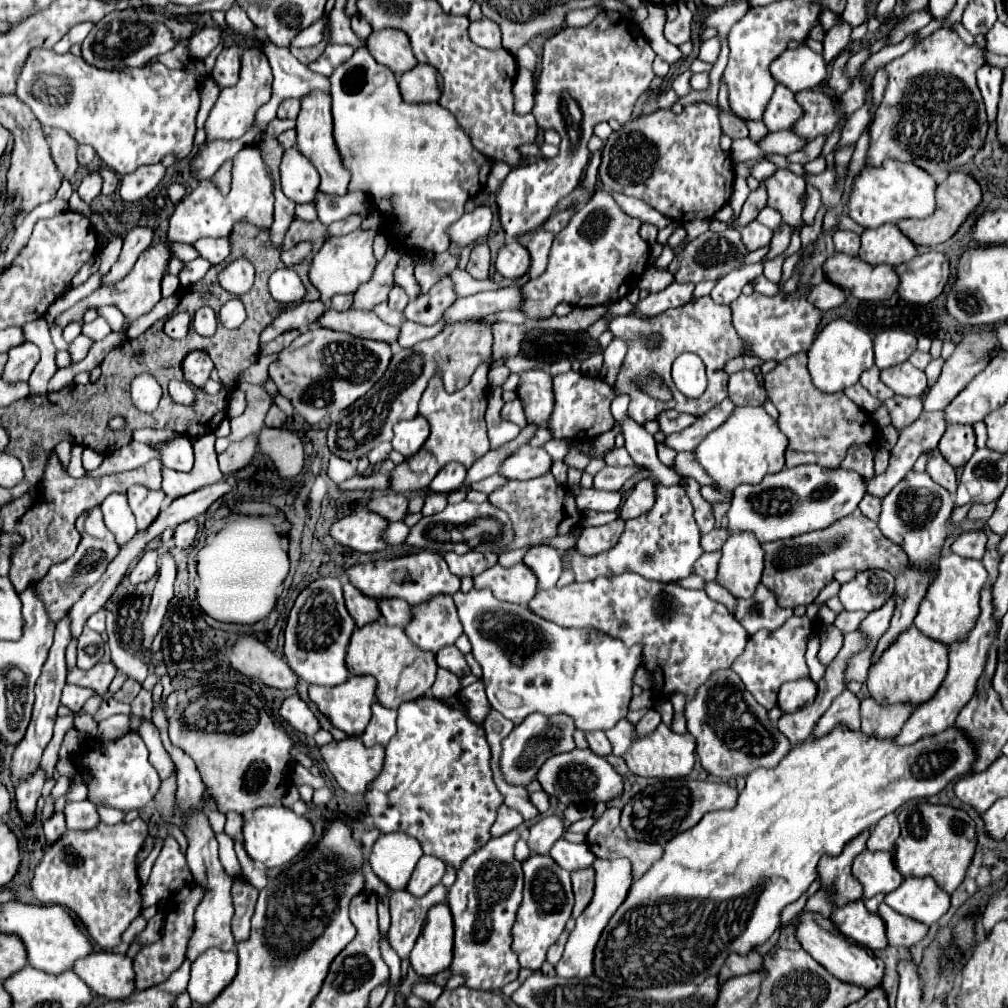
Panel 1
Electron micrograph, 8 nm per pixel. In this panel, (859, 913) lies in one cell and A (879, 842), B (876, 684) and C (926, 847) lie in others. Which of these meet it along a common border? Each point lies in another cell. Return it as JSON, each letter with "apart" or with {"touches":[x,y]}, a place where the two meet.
{"A":"apart","B":"apart","C":"apart"}

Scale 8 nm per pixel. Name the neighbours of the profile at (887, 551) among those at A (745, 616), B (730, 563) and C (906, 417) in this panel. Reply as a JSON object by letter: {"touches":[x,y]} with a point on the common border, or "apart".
{"A":{"touches":[775,596]},"B":{"touches":[764,562]},"C":"apart"}

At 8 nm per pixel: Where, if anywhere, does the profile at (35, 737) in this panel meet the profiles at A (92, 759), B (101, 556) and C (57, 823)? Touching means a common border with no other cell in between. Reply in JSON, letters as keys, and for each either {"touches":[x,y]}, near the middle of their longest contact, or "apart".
{"A":"apart","B":{"touches":[61,617]},"C":"apart"}

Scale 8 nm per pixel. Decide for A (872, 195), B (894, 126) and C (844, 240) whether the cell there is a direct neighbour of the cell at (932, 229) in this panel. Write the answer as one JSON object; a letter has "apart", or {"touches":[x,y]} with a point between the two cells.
{"A":{"touches":[928,216]},"B":{"touches":[954,170]},"C":"apart"}

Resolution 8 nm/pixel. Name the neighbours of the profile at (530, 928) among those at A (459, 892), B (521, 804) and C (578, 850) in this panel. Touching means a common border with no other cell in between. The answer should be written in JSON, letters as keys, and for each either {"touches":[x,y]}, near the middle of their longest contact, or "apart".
{"A":{"touches":[515,917]},"B":"apart","C":{"touches":[558,864]}}

